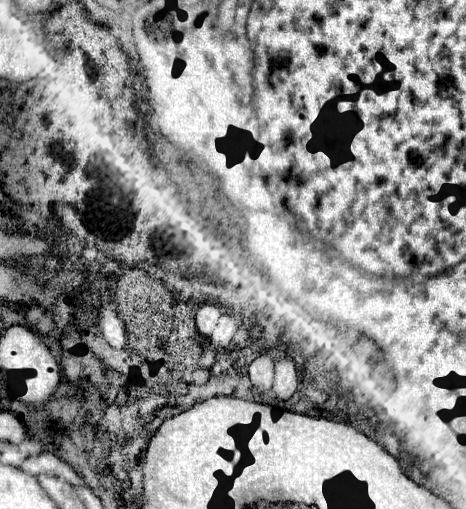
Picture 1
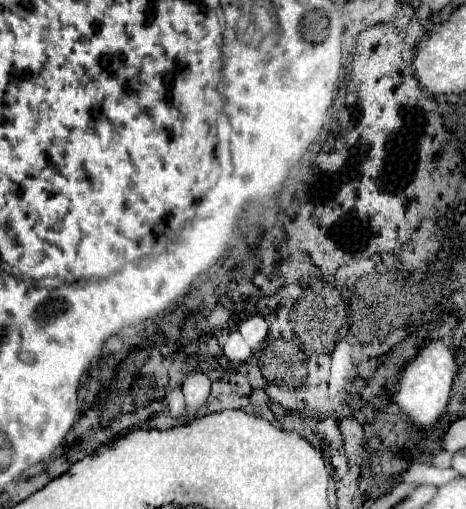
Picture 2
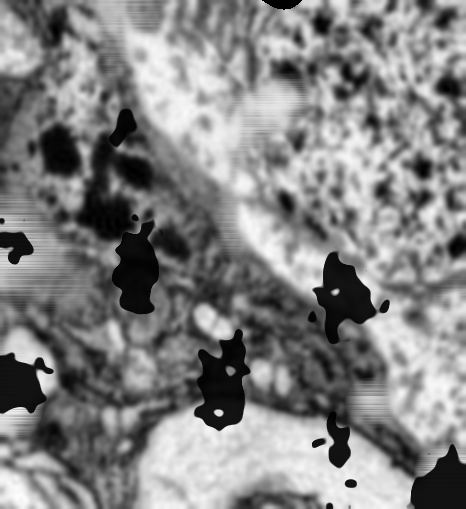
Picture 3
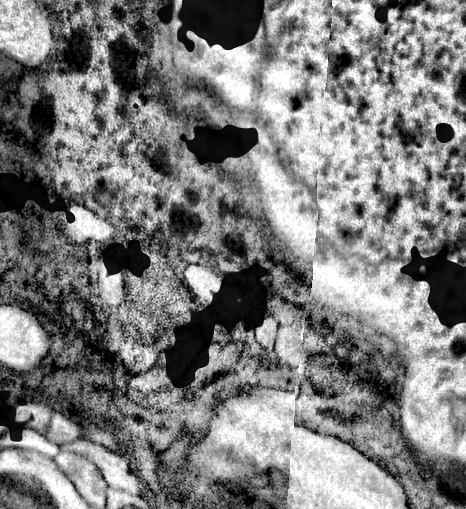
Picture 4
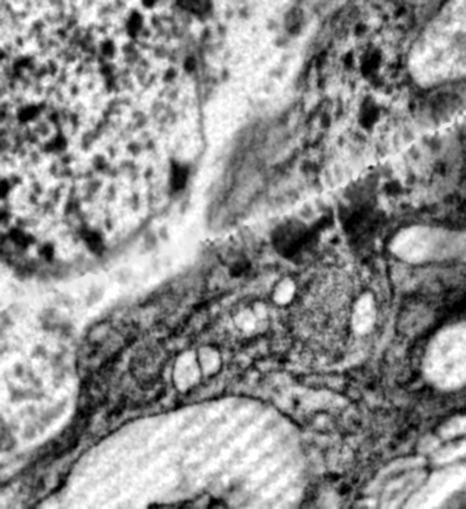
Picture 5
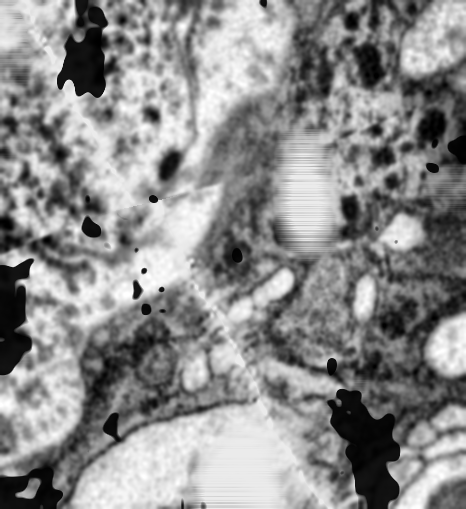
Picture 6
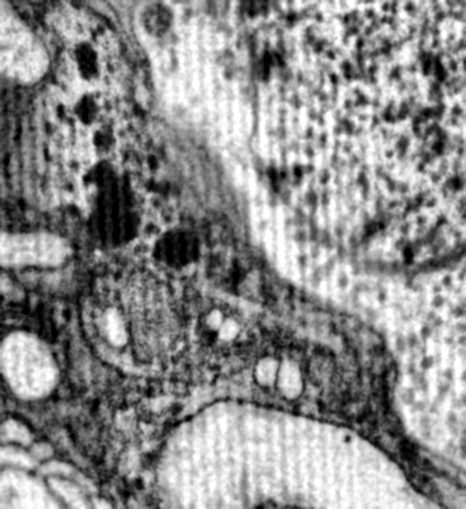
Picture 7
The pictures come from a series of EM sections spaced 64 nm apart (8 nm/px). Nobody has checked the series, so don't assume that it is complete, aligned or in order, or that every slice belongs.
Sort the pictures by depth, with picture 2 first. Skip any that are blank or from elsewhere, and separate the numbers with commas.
2, 3, 1, 7, 5, 6, 4

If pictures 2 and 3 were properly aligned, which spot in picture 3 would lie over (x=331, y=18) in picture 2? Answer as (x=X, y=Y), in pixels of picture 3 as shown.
(x=127, y=7)

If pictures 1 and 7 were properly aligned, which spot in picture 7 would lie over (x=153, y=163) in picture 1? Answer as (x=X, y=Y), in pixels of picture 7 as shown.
(x=150, y=155)

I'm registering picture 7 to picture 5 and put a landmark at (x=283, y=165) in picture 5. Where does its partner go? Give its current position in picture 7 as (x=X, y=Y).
(x=172, y=161)

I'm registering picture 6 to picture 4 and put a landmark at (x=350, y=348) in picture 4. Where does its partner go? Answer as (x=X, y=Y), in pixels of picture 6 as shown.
(x=132, y=335)

